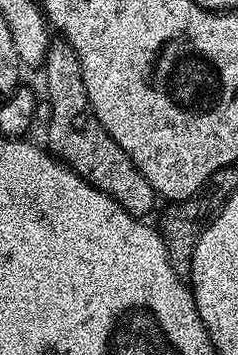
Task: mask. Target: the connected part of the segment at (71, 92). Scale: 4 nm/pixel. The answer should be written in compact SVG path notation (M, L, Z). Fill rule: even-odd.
M51 40L44 70L46 69L46 97L50 100L50 126L46 129L46 141L51 153L65 165L75 169L85 181L104 191L120 207L127 209L133 217L142 219L154 209L156 194L144 175L132 163L132 159L104 131L100 119L92 111L88 91L84 87L84 75L76 51L67 41Z

